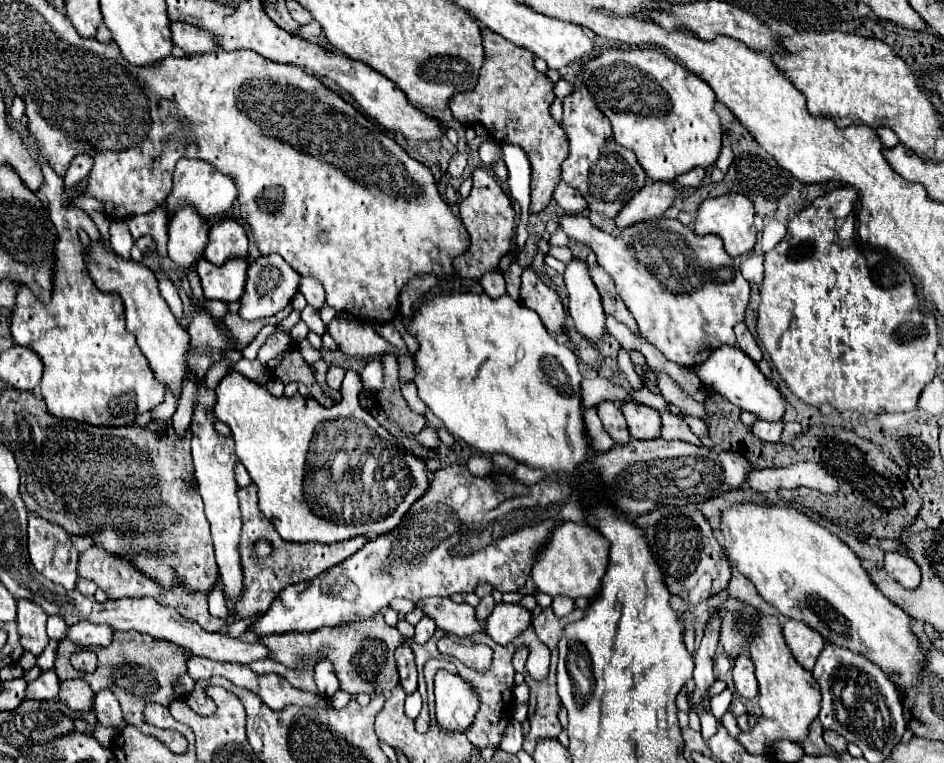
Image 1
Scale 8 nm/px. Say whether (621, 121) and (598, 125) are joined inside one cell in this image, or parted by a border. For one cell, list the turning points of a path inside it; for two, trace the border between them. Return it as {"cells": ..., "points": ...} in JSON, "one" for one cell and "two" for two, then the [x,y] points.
{"cells":"two","points":[[580,85],[585,86],[590,91],[591,97],[598,103],[598,108],[608,117],[614,140],[619,145],[633,150],[640,166],[645,171]]}

